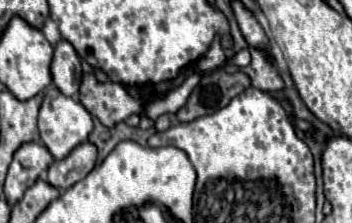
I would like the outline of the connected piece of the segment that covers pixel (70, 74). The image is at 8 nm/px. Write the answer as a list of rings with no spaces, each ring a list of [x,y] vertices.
[[[60,39],[54,45],[54,57],[52,57],[52,83],[70,97],[78,95],[78,87],[80,87],[80,79],[82,79],[82,65],[80,65],[80,57],[76,53],[76,49]]]

